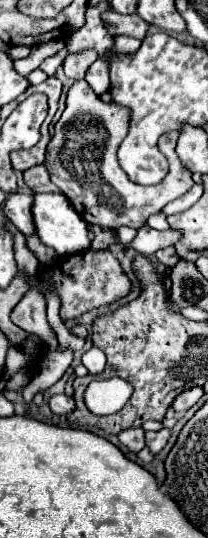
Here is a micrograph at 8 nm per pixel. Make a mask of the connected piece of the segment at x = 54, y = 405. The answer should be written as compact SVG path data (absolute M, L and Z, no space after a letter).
M56 394L50 398L50 410L54 414L70 414L74 408L76 408L74 398L70 398L66 394Z

